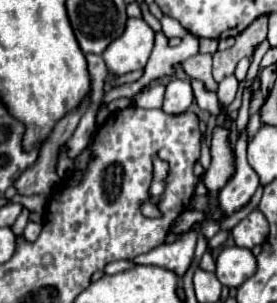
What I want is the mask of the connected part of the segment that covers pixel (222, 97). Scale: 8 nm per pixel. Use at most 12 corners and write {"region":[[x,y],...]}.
{"region":[[236,76],[218,86],[218,102],[226,108],[238,92]]}

